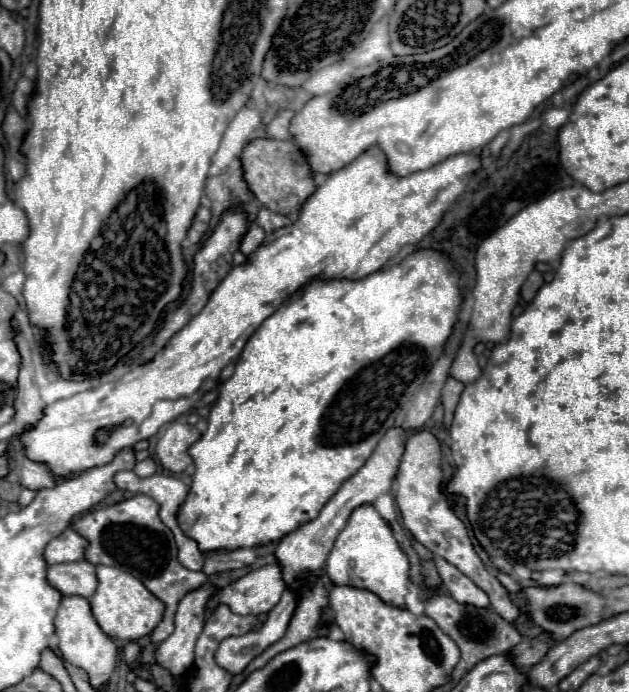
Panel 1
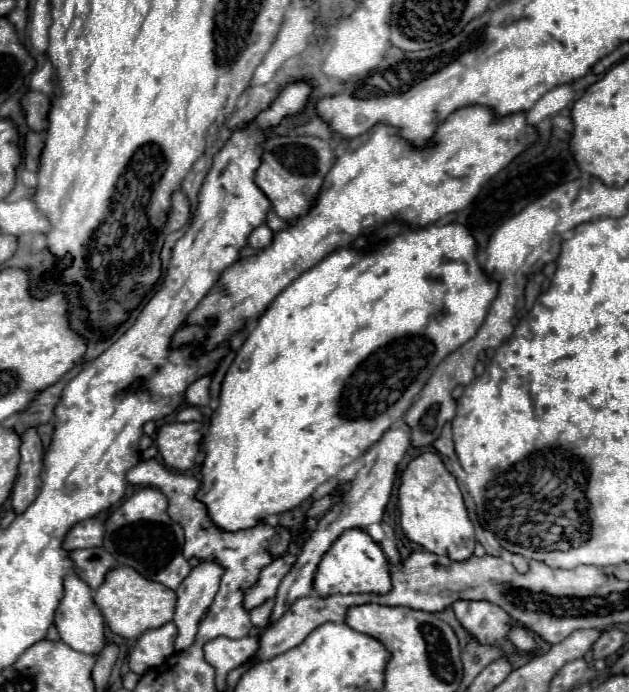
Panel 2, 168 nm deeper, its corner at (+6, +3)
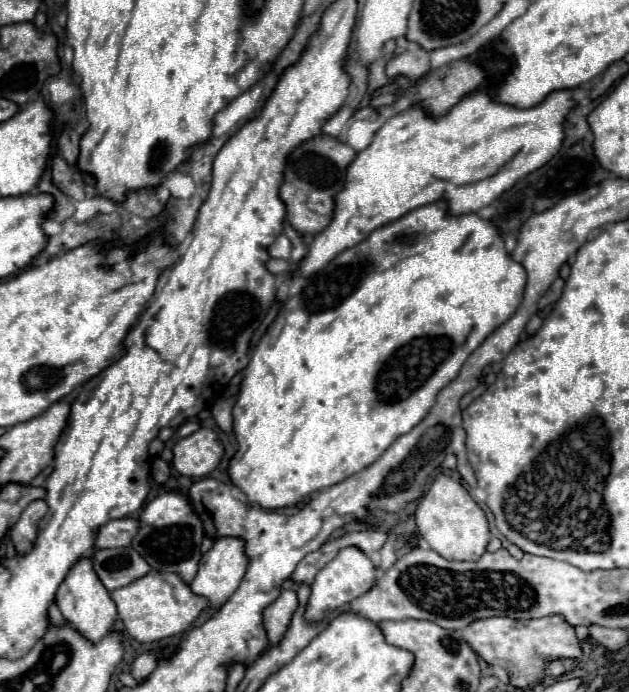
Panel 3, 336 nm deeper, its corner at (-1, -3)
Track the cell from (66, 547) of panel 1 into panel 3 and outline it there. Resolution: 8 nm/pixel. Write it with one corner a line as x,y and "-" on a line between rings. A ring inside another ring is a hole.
133,517
109,521
97,533
95,547
97,549
113,549
113,547
127,547
135,533
139,533
139,521

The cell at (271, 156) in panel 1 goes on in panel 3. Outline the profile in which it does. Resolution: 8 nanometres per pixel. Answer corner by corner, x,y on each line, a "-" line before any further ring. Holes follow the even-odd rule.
317,135
315,139
299,145
291,153
285,169
285,183
281,187
281,199
287,205
287,221
295,231
299,231
301,235
317,235
329,225
331,217
319,215
307,207
307,195
313,189
331,189
331,193
337,195
345,185
345,173
355,155
355,149
329,135

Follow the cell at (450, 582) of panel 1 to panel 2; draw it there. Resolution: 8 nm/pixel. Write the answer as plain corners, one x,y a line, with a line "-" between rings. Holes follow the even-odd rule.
458,599
452,605
462,627
480,639
480,643
498,643
498,639
506,637
508,627
514,619
490,601
466,601

